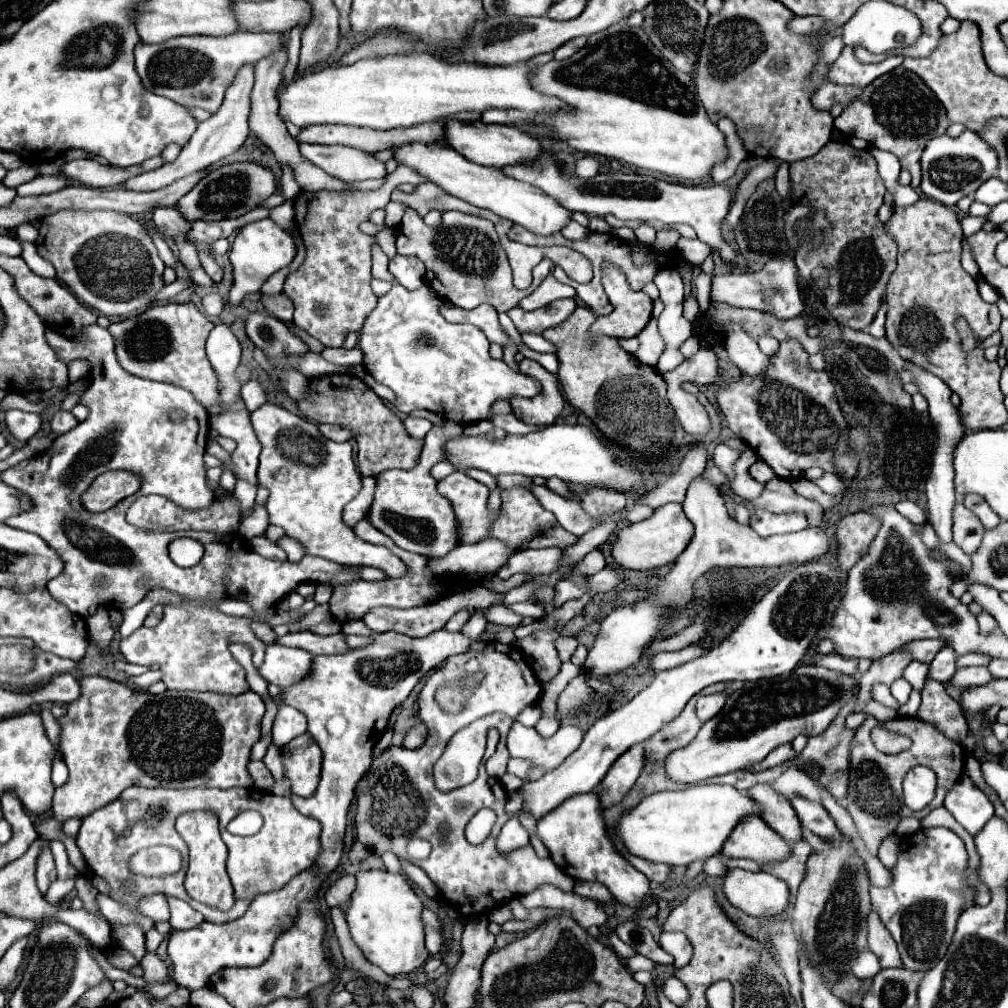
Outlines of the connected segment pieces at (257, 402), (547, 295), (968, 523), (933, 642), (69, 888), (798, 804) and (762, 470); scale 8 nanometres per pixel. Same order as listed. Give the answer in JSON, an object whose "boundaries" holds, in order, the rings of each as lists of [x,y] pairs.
{"boundaries":[[[[250,380],[241,387],[241,397],[246,409],[250,412],[253,412],[267,401],[266,393],[257,380]]],[[[548,277],[534,293],[530,293],[528,297],[524,297],[518,307],[526,309],[526,311],[532,311],[532,309],[540,309],[556,299],[566,299],[566,297],[576,297],[576,291],[568,285],[562,285],[558,283],[554,277]]],[[[962,497],[956,499],[956,505],[952,509],[952,519],[954,519],[954,543],[968,555],[972,555],[978,549],[978,543],[982,541],[984,527],[978,523],[978,517],[972,515],[972,511],[966,511]]],[[[928,639],[928,641],[912,641],[912,643],[906,643],[902,649],[910,651],[914,659],[924,661],[924,663],[930,663],[934,659],[934,655],[938,653],[938,649],[942,649],[942,645],[946,645],[946,643],[940,641],[940,639]]],[[[58,879],[58,881],[54,881],[54,883],[50,885],[50,889],[48,889],[48,893],[46,893],[46,899],[50,901],[50,905],[58,905],[58,903],[62,903],[64,897],[70,895],[72,891],[74,891],[74,881],[70,881],[70,879],[66,879],[66,881]]],[[[790,795],[788,799],[790,799],[792,807],[796,809],[796,815],[800,817],[802,827],[810,829],[814,835],[818,835],[822,839],[838,839],[840,837],[836,823],[832,821],[828,811],[820,803],[814,803],[814,801],[810,801],[806,797],[798,797],[798,795]]],[[[756,461],[756,467],[750,467],[750,475],[760,483],[768,483],[776,473],[764,461]]]]}

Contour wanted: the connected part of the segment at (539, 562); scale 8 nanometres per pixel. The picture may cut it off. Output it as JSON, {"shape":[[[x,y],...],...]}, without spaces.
{"shape":[[[546,547],[546,549],[522,549],[516,551],[508,565],[498,571],[500,579],[508,579],[514,573],[530,573],[530,575],[546,575],[558,569],[562,559],[562,549]]]}

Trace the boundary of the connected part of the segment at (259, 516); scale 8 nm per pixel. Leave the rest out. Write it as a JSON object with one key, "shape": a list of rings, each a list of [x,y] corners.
{"shape":[[[256,505],[256,507],[252,509],[252,513],[240,521],[238,533],[240,533],[244,539],[250,539],[250,537],[262,535],[262,533],[266,531],[266,527],[268,527],[266,507],[264,507],[264,505]]]}

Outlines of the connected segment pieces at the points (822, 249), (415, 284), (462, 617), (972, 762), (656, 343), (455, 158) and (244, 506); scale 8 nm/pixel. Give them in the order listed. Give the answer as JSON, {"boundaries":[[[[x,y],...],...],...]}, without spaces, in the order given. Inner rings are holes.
{"boundaries":[[[[830,141],[810,159],[790,163],[792,195],[784,201],[788,211],[796,201],[814,207],[815,240],[800,243],[796,265],[800,275],[818,287],[824,307],[842,325],[864,331],[876,317],[888,279],[896,267],[898,245],[876,217],[884,203],[884,181],[870,151],[858,151],[846,141]]],[[[396,255],[390,259],[390,273],[396,277],[396,281],[410,291],[420,289],[426,279],[424,279],[424,267],[420,259],[406,257],[406,255]]],[[[464,609],[464,611],[460,611],[460,613],[456,613],[448,623],[446,623],[446,631],[460,631],[464,625],[466,625],[466,621],[470,619],[470,615],[472,615],[472,609]]],[[[969,755],[965,762],[964,774],[971,777],[971,781],[976,784],[986,795],[991,795],[994,790],[984,781],[981,763],[973,755]]],[[[652,319],[652,321],[642,329],[642,333],[638,335],[638,341],[640,341],[640,347],[638,347],[638,351],[636,351],[638,361],[654,367],[654,365],[658,363],[658,357],[660,357],[662,351],[664,351],[664,343],[662,343],[662,337],[660,337],[660,333],[658,333],[656,319]]],[[[410,143],[410,145],[394,147],[394,149],[396,149],[396,161],[400,165],[414,167],[420,175],[424,175],[428,181],[440,185],[446,193],[456,195],[476,207],[488,209],[502,219],[508,219],[516,225],[526,227],[528,231],[534,231],[536,235],[560,233],[572,219],[572,211],[568,211],[566,207],[560,207],[560,203],[546,197],[546,193],[538,191],[536,187],[510,179],[496,167],[484,167],[484,165],[472,163],[450,147],[438,147],[436,143],[428,143],[428,145]]],[[[236,481],[236,489],[232,491],[232,495],[238,499],[240,503],[240,515],[244,515],[248,509],[252,509],[254,499],[256,499],[256,487],[244,481]]]]}

